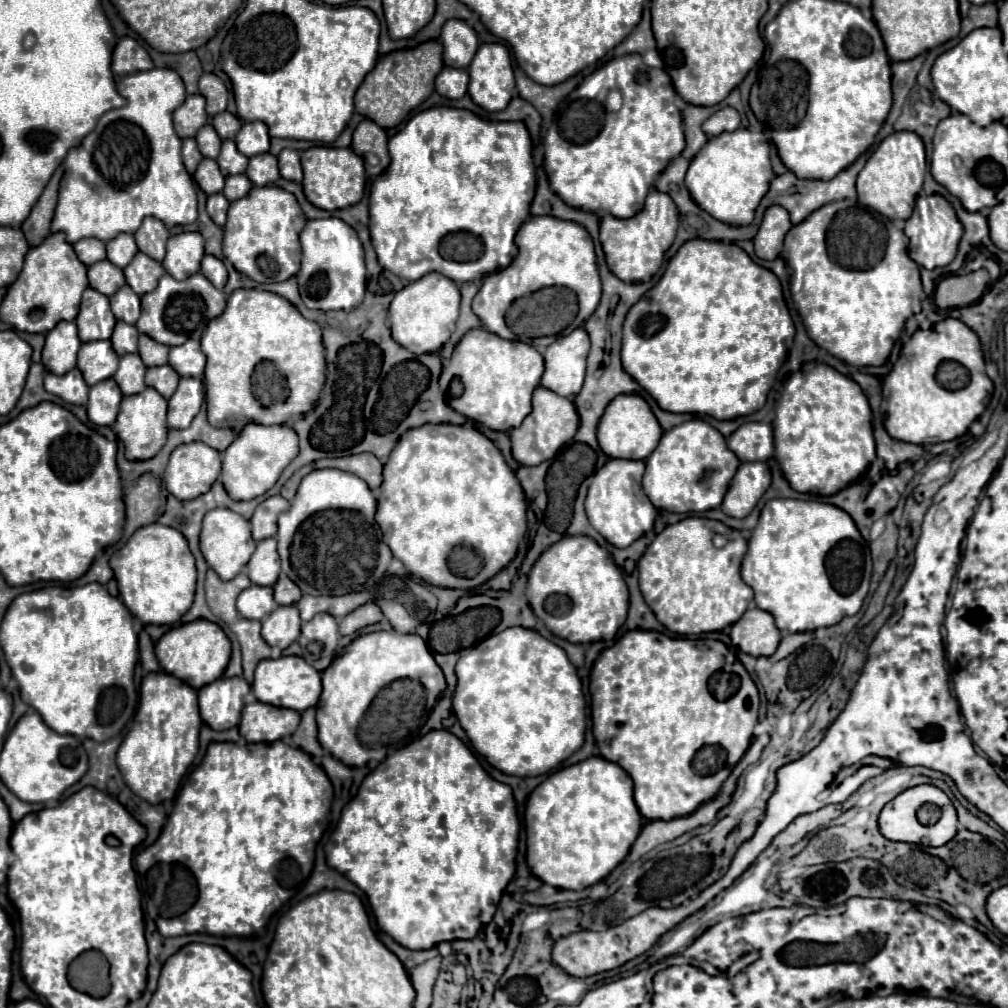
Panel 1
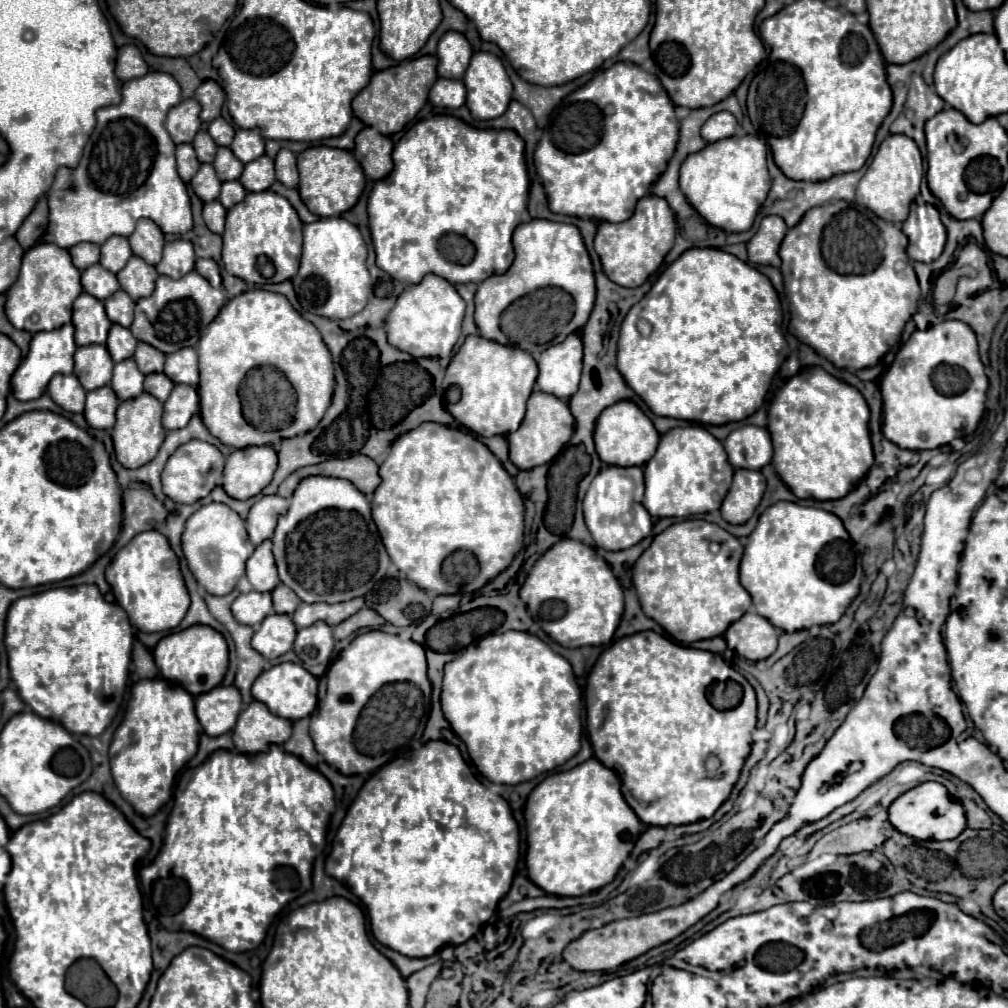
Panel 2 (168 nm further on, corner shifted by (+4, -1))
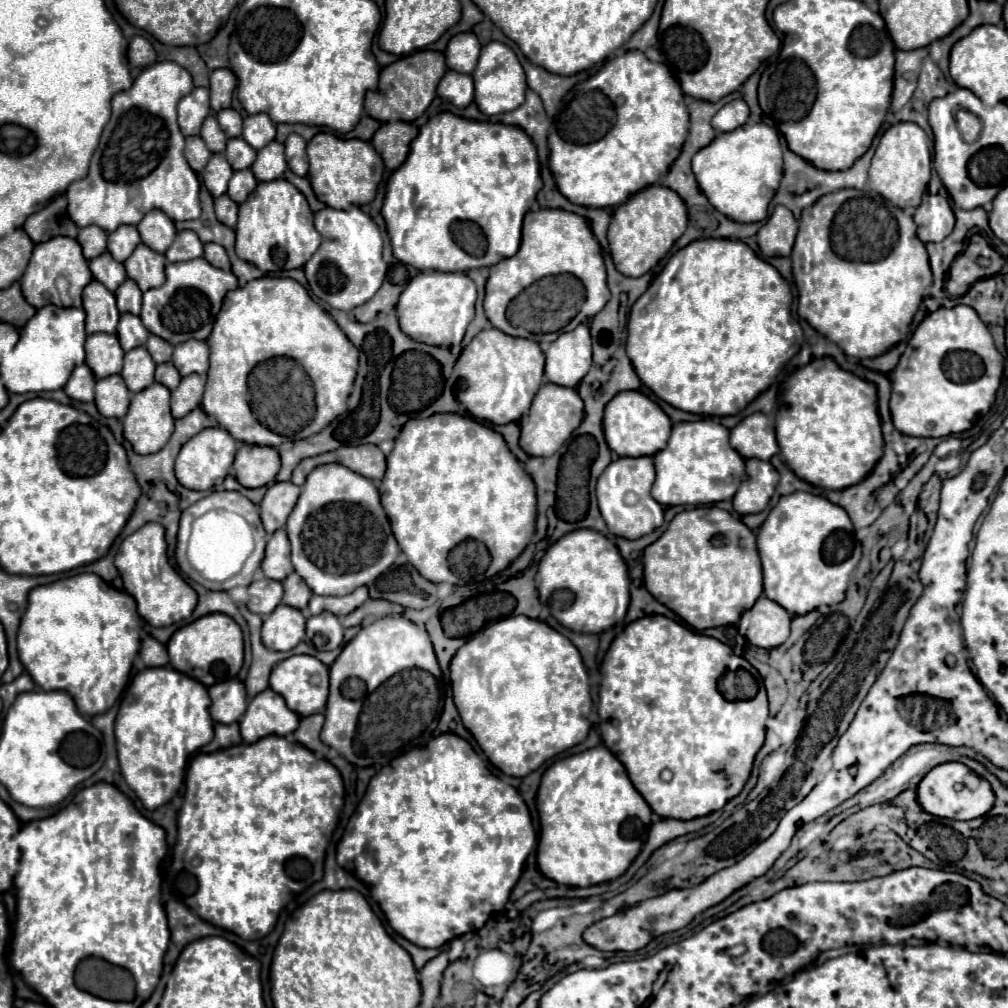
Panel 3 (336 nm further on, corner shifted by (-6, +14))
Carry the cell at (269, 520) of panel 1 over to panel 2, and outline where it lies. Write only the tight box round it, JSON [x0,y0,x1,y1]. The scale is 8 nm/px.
[246,496,288,546]

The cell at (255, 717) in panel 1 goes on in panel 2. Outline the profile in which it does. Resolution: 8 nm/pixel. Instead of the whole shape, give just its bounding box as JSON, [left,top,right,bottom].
[234,702,292,754]

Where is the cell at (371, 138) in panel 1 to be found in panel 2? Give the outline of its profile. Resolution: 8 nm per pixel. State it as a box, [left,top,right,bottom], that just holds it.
[354,128,394,180]

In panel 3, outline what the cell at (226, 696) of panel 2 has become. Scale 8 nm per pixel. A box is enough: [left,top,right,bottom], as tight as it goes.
[208,679,246,723]

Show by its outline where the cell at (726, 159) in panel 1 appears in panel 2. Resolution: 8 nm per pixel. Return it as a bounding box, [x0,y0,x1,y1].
[680,135,772,232]

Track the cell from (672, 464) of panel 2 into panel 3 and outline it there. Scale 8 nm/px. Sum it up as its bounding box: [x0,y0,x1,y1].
[652,417,746,507]

